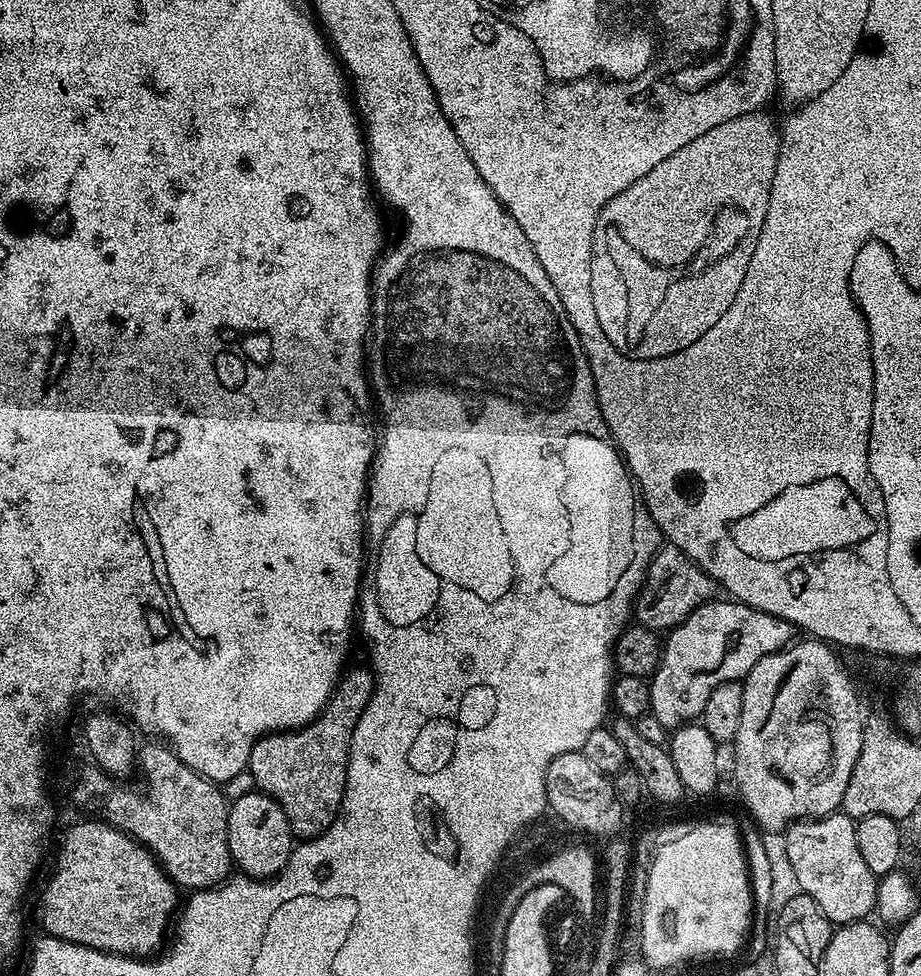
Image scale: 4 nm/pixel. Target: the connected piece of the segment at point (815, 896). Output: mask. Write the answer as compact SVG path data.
M837 810L828 816L798 820L788 825L783 837L786 858L790 858L801 893L817 904L833 926L855 924L873 915L878 877L858 850L856 821L852 817Z

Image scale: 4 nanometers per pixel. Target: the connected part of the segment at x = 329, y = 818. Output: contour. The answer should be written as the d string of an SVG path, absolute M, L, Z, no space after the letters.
M356 668L341 679L332 699L312 723L291 732L274 732L260 737L252 747L247 771L255 780L255 787L273 796L282 806L292 827L293 837L301 841L321 836L340 814L340 803L348 781L350 738L362 710L376 691L376 677L371 671Z

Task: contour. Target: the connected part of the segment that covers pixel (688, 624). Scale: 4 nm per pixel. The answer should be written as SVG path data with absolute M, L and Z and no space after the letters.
M713 598L707 604L698 606L679 624L671 629L668 636L663 637L660 648L660 659L656 661L656 670L650 677L650 713L662 724L665 730L675 730L682 724L703 717L706 698L718 686L731 680L743 681L749 670L766 654L778 652L793 643L794 626L769 612L756 612L750 606L739 603L731 598Z

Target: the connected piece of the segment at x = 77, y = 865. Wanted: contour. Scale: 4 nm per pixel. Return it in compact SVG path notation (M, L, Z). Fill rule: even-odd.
M84 819L88 820L72 824L65 830L60 840L60 853L56 856L56 869L49 874L40 892L43 931L60 940L69 940L71 944L97 948L100 952L114 952L118 956L148 958L159 953L165 947L164 935L167 932L169 935L170 921L177 907L177 885L173 884L160 861L135 836L127 836L103 819Z

